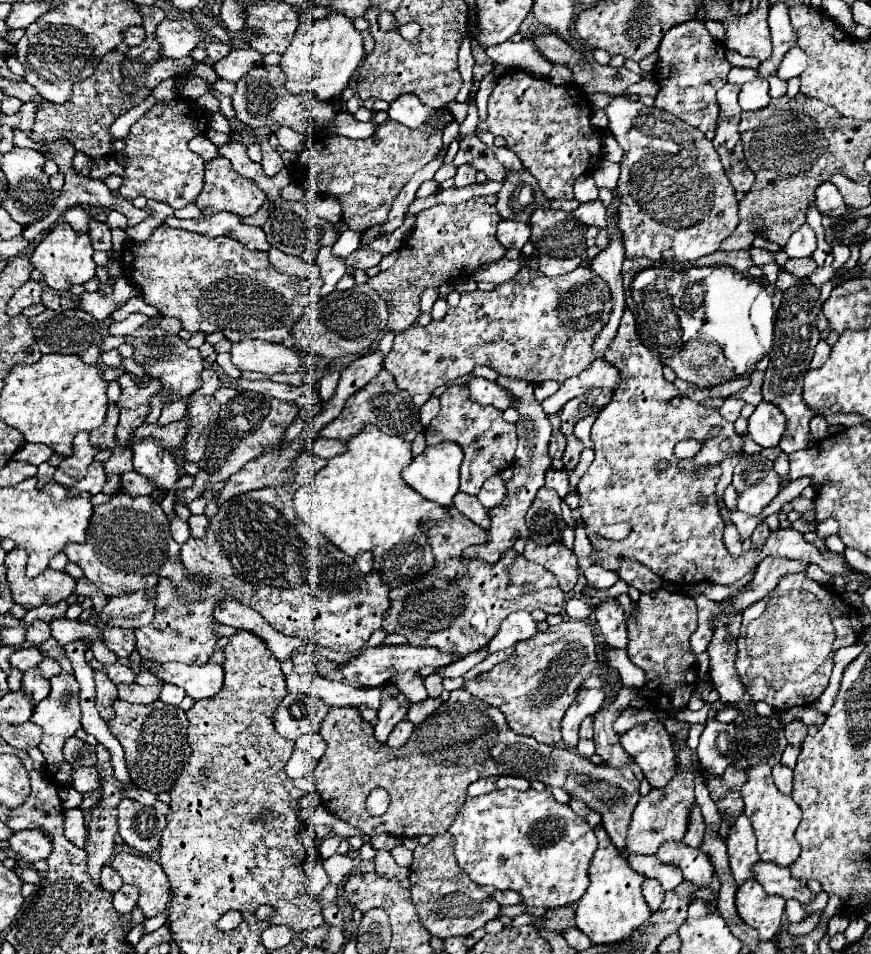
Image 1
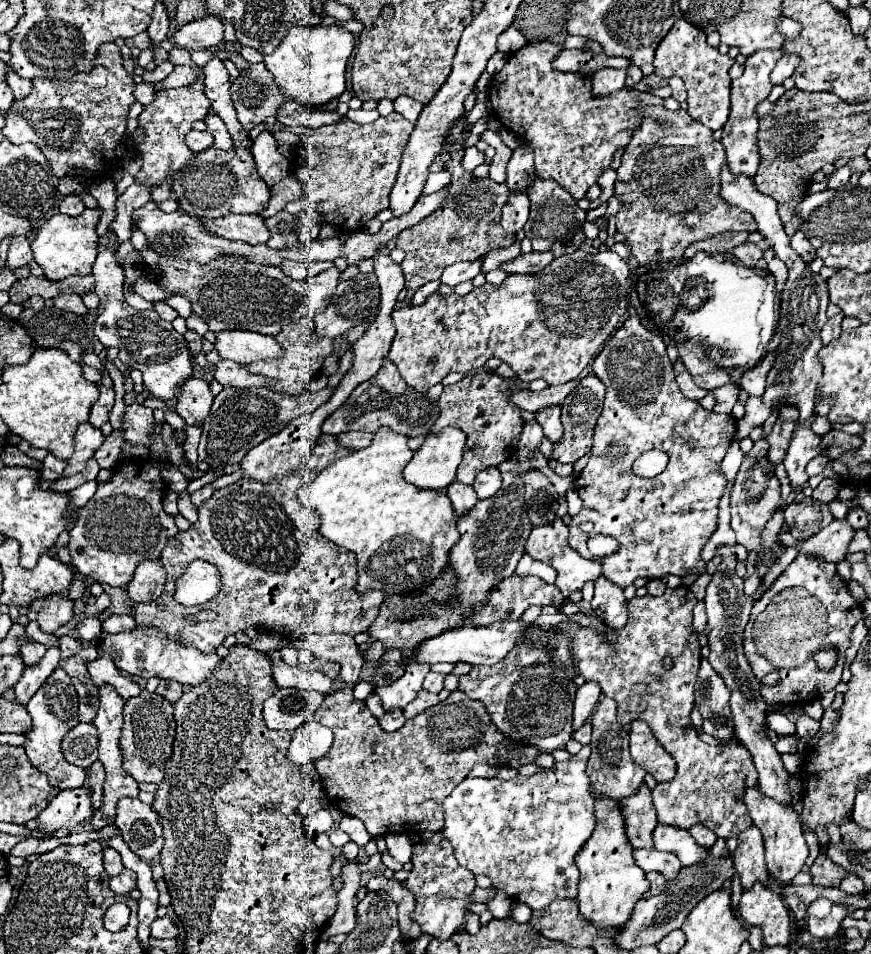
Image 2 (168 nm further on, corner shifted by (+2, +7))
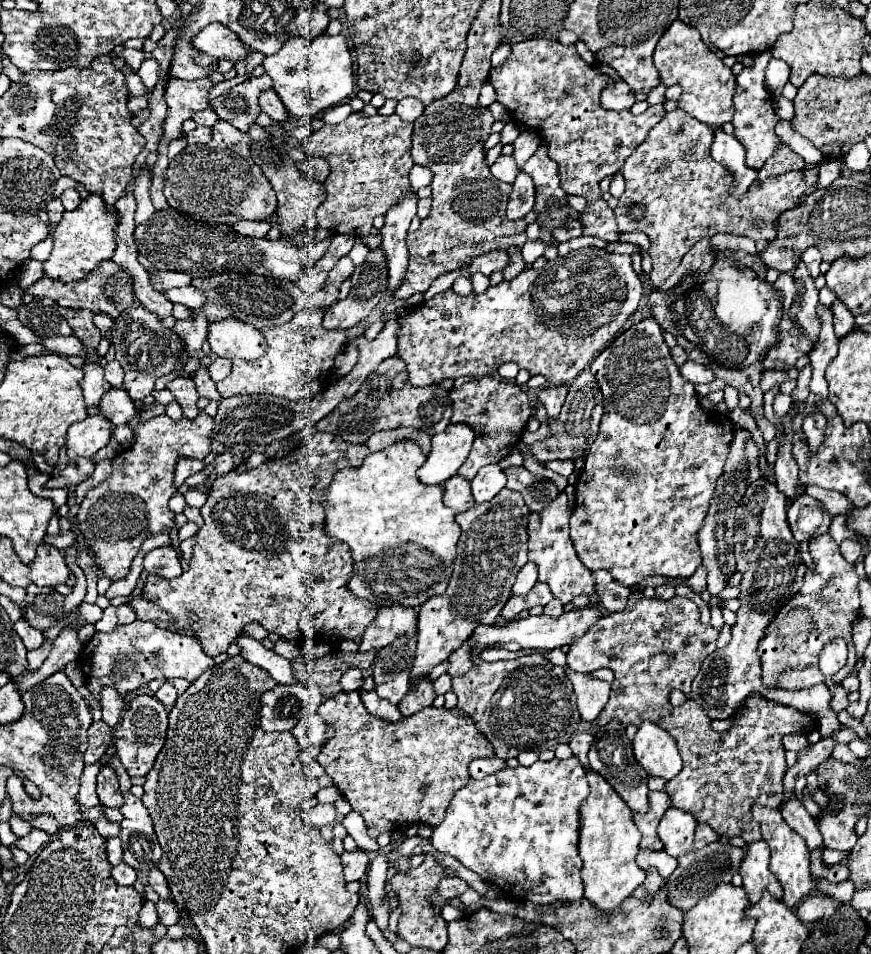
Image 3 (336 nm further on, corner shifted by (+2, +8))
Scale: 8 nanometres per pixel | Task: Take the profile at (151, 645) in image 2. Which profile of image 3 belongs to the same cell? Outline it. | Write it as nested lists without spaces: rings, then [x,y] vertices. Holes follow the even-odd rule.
[[[136,619],[130,625],[118,625],[112,633],[96,631],[84,645],[78,663],[86,675],[88,691],[100,703],[100,691],[104,687],[114,687],[122,697],[126,697],[158,677],[182,677],[186,681],[194,681],[214,665],[214,659],[202,651],[202,645],[196,639],[160,629],[150,621]]]

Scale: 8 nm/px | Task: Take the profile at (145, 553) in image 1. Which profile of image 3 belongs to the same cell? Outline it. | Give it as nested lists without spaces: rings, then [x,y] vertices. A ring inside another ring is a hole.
[[[204,411],[196,419],[182,417],[174,421],[168,415],[158,415],[136,425],[136,443],[112,459],[112,475],[88,491],[78,511],[80,531],[86,545],[96,553],[100,575],[110,581],[124,579],[142,541],[160,531],[174,529],[174,513],[168,509],[168,501],[176,493],[174,469],[180,457],[204,459],[210,453],[212,429],[214,419]]]

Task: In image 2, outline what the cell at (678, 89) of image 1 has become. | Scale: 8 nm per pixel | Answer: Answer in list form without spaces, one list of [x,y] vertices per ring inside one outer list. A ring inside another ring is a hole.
[[[680,18],[664,40],[656,48],[654,56],[654,74],[658,76],[680,76],[684,80],[688,92],[688,112],[690,116],[708,126],[710,130],[720,130],[730,112],[730,76],[728,70],[734,64],[734,58],[728,54],[720,54],[718,48],[708,46],[706,32],[696,28],[694,24]]]

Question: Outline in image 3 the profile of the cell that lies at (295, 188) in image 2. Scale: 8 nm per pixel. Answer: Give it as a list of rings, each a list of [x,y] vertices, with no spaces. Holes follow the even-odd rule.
[[[306,155],[306,159],[298,163],[298,169],[302,171],[302,175],[312,177],[312,179],[316,179],[320,183],[326,181],[326,177],[330,173],[330,165],[326,163],[326,159],[322,159],[322,157],[310,157],[310,155]]]

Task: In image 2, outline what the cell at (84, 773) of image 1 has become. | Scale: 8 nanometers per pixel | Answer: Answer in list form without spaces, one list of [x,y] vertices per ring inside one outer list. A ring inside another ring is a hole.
[[[94,762],[88,768],[88,784],[90,784],[90,792],[92,792],[92,806],[94,810],[102,804],[102,784],[104,784],[104,768],[102,762]]]

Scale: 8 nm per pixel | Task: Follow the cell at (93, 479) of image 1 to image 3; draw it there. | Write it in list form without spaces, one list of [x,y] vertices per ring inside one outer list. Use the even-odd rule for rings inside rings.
[[[74,459],[68,463],[66,469],[62,469],[56,477],[50,477],[44,487],[48,489],[58,489],[58,487],[76,487],[82,481],[86,481],[94,471],[94,463],[90,459]]]

